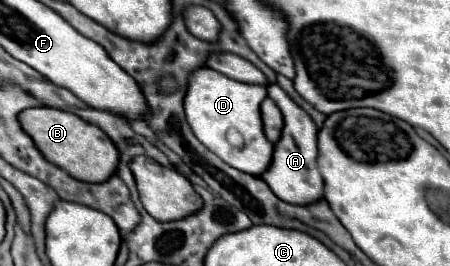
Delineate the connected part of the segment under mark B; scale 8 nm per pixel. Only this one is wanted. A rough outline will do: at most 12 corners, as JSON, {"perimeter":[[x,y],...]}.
{"perimeter":[[48,106],[18,120],[42,156],[80,182],[116,172],[98,126]]}

